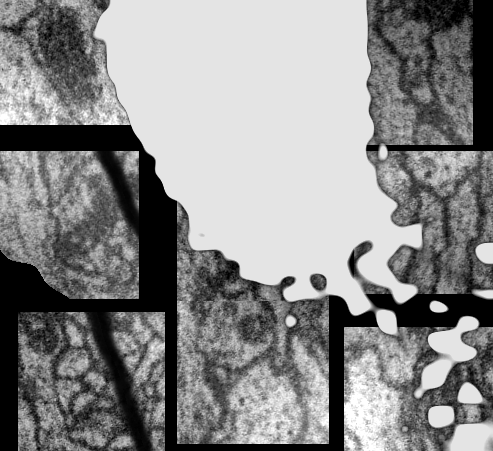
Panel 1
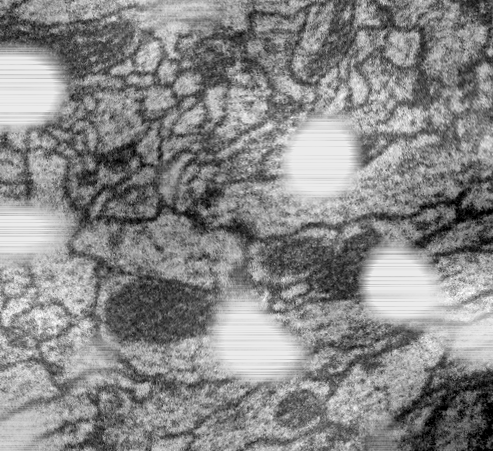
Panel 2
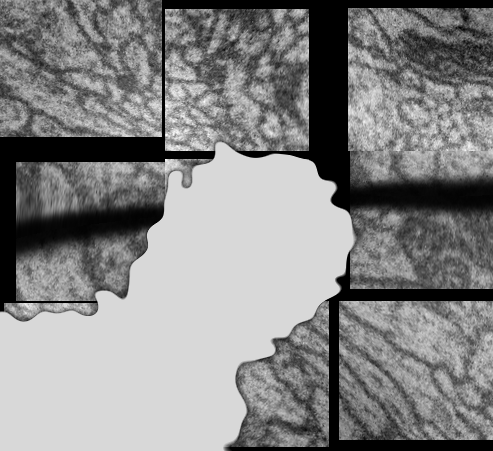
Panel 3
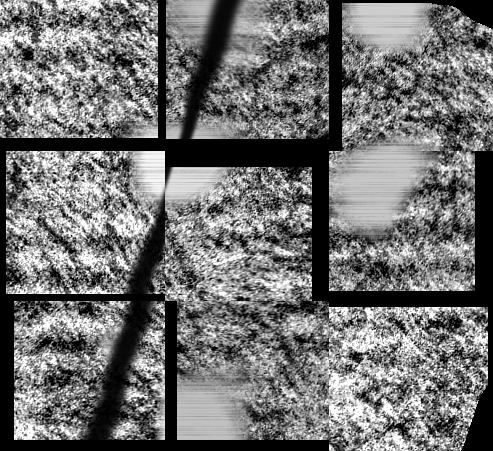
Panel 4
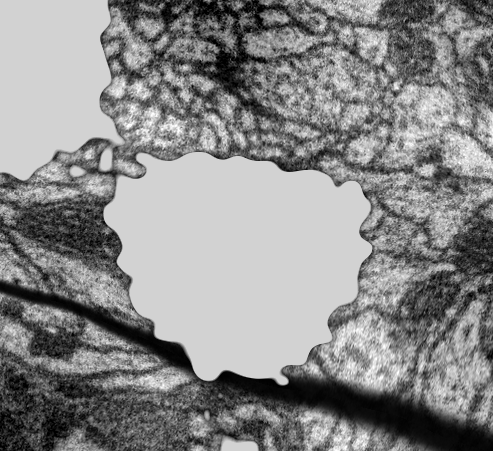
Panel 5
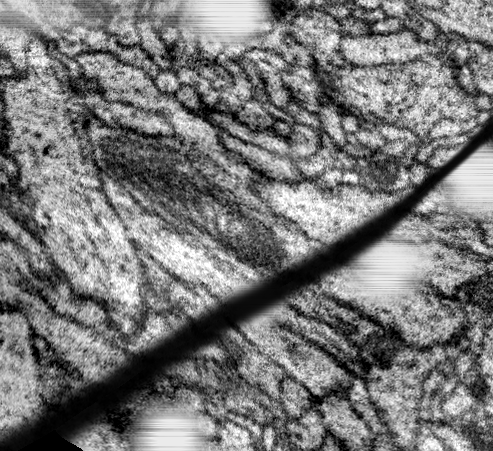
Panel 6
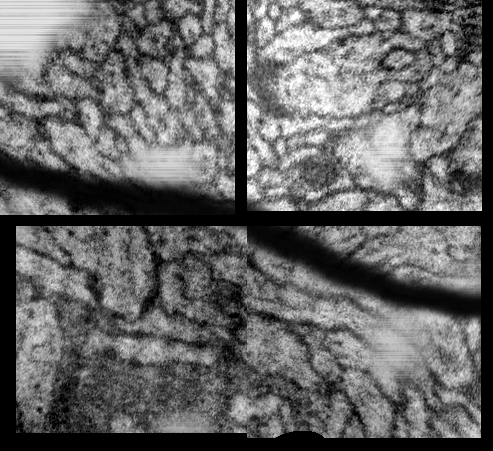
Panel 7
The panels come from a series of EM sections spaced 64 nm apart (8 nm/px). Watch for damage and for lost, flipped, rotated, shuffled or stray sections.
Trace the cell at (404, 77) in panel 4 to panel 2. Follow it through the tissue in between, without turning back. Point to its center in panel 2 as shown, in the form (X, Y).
(169, 33)

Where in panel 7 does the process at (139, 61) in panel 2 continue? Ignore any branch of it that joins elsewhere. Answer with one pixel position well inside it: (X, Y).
(336, 13)

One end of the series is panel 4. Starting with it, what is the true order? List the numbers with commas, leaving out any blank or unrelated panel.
4, 6, 5, 7, 3, 1, 2

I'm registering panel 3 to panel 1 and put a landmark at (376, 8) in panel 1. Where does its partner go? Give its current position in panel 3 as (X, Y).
(148, 177)

